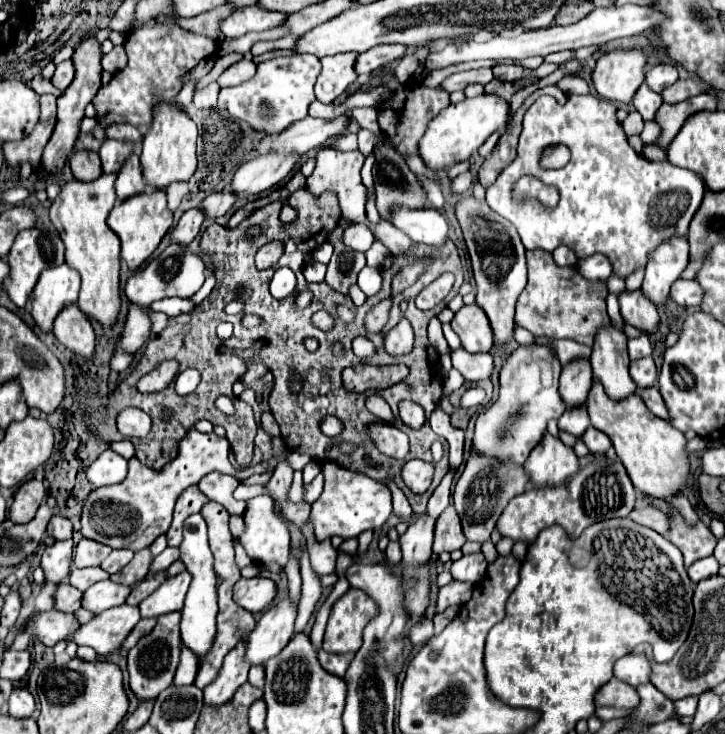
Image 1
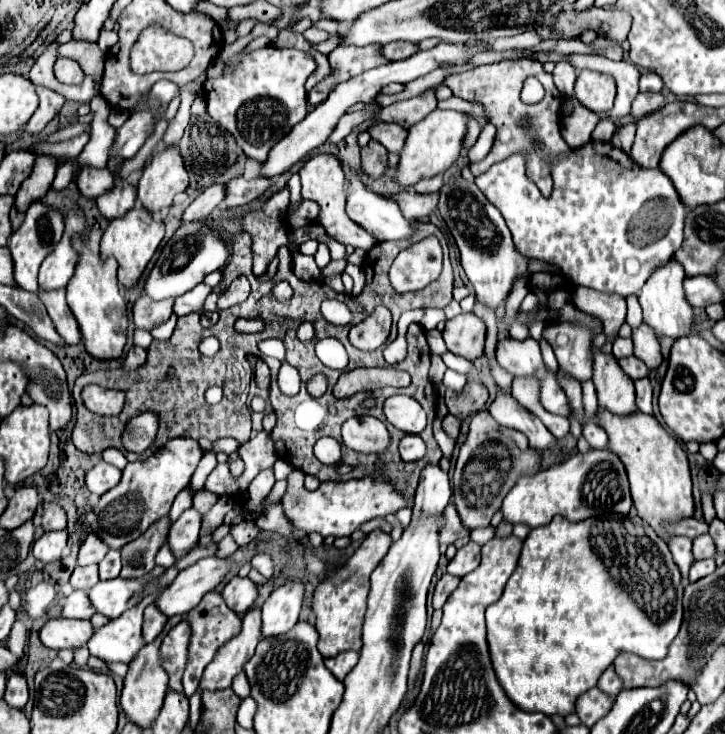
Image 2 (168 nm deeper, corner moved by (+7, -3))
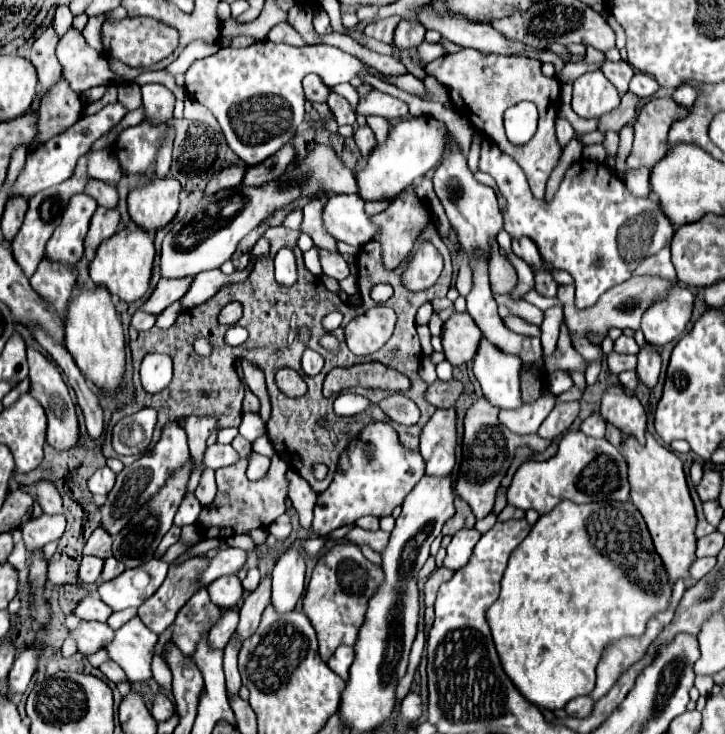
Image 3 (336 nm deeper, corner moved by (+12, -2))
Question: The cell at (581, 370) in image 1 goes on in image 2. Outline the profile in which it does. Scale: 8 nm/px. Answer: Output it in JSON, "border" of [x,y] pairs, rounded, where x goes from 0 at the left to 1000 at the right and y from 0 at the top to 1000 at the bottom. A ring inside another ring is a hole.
{"border":[[[768,441],[752,444],[749,460],[760,469],[771,501],[790,510],[796,518],[810,518],[818,510],[818,460],[807,444]]]}

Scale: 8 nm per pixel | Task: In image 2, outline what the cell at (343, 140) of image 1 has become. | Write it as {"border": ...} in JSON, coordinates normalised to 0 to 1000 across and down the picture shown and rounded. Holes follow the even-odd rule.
{"border":[[[484,237],[484,259],[479,264],[479,292],[487,302],[509,313],[520,330],[561,324],[572,313],[572,302],[559,300],[550,281],[542,272],[531,272],[512,262],[490,237]]]}

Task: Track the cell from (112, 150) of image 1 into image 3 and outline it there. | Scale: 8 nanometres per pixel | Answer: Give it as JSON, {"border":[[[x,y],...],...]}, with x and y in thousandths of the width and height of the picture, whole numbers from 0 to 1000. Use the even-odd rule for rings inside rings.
{"border":[[[221,113],[196,116],[196,146],[201,168],[207,170],[232,168],[239,161],[240,129]]]}

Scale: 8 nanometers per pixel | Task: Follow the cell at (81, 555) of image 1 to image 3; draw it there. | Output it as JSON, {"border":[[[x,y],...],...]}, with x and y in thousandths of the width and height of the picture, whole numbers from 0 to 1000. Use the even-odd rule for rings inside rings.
{"border":[[[135,718],[124,734],[116,743],[116,756],[130,756],[130,759],[152,759],[154,756],[154,732],[149,732],[149,726],[143,726],[141,718]]]}

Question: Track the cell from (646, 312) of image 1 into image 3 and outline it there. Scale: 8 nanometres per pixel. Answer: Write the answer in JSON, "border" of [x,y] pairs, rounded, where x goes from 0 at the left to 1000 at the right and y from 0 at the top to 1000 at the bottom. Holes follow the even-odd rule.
{"border":[[[888,467],[888,473],[883,473],[880,481],[880,514],[891,527],[902,527],[908,522],[908,511],[910,511],[910,481],[905,470]]]}

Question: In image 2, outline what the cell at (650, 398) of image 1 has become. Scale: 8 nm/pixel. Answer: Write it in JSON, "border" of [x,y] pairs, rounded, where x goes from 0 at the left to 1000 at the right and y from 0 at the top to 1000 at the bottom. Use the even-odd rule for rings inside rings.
{"border":[[[890,512],[890,515],[876,518],[876,531],[879,531],[879,553],[881,553],[881,561],[887,561],[887,564],[901,564],[901,561],[898,561],[901,529],[898,529],[895,515]]]}

